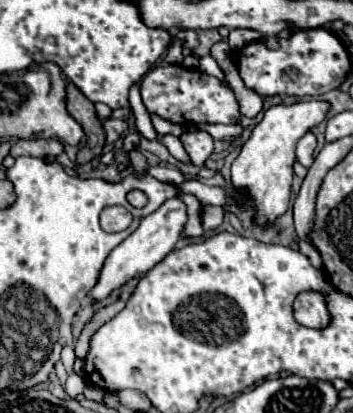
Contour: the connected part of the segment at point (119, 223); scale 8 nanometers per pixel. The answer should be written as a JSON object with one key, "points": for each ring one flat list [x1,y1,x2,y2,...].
{"points":[[109,206,105,208,105,212,101,212,101,228,107,232,119,232,127,226,123,226,123,222,131,222,133,216,127,208,123,206]]}

